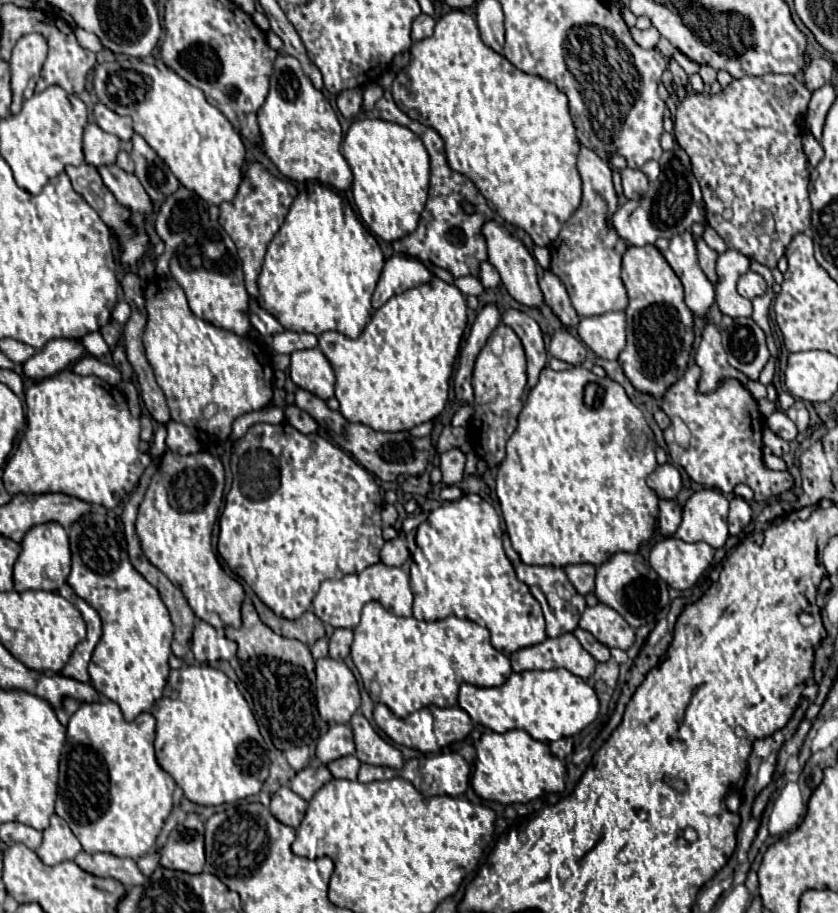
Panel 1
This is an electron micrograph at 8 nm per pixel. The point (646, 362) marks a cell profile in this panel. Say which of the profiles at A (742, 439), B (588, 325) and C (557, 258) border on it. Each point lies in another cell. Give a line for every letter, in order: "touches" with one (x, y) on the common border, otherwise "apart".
A: touches (676, 381)
B: touches (625, 334)
C: touches (622, 279)

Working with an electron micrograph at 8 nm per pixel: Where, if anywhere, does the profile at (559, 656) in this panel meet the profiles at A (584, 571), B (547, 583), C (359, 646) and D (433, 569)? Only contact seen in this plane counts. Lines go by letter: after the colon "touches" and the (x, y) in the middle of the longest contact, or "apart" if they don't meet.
A: apart
B: touches (560, 635)
C: touches (510, 665)
D: touches (528, 646)

